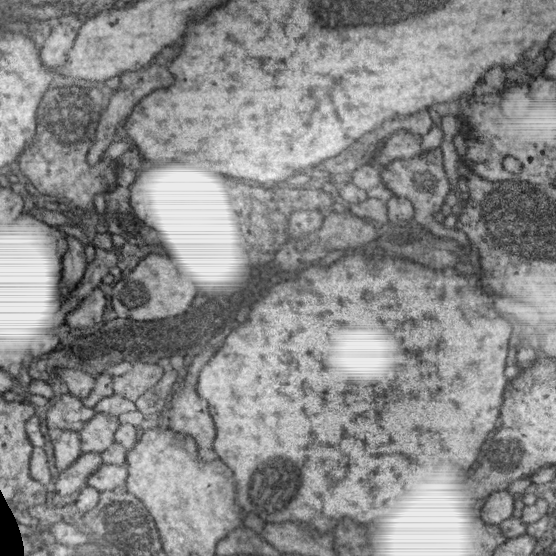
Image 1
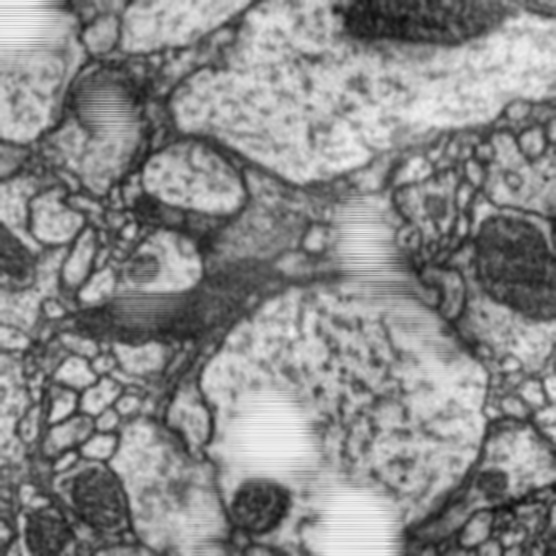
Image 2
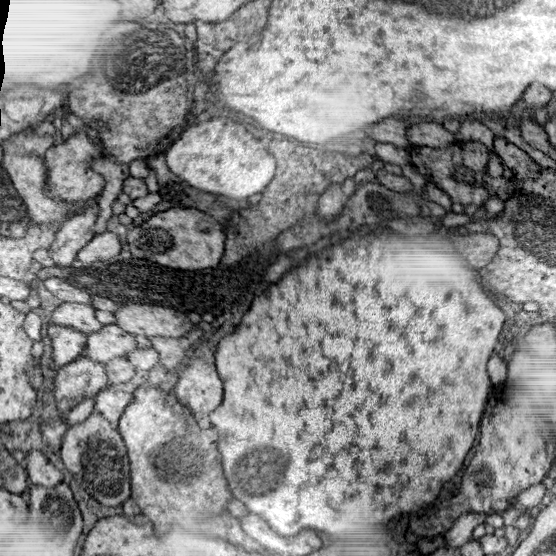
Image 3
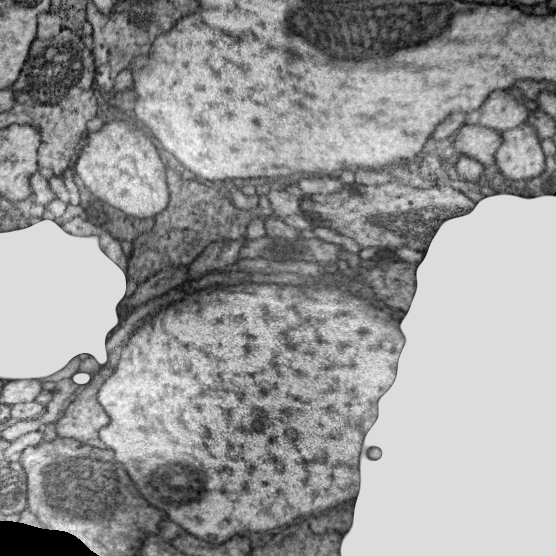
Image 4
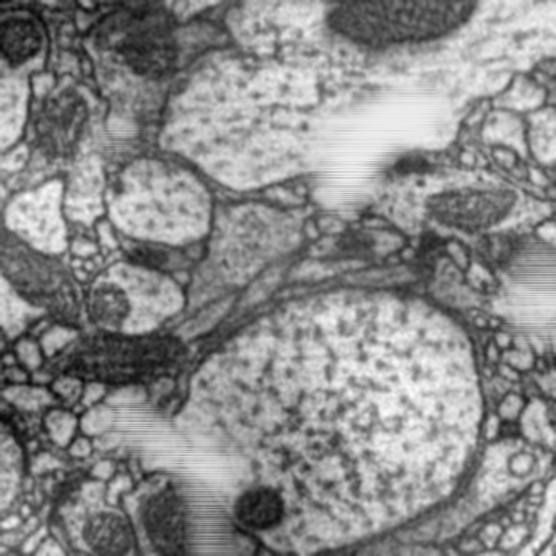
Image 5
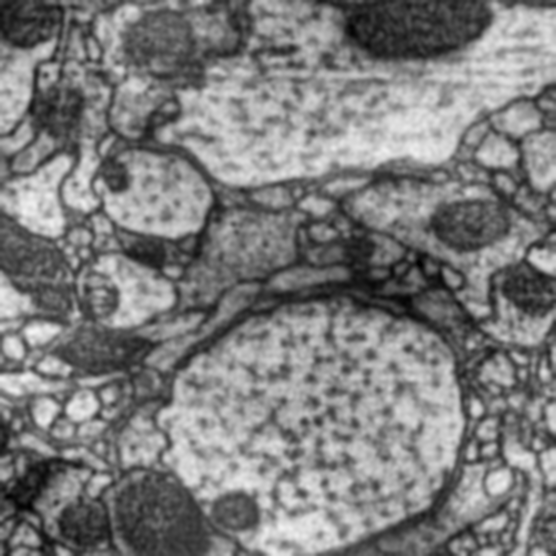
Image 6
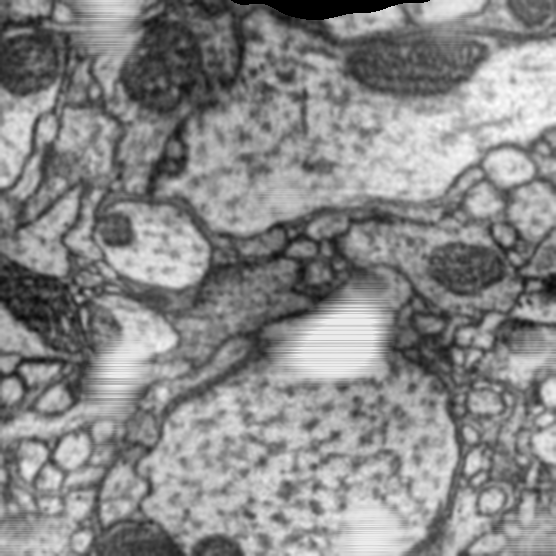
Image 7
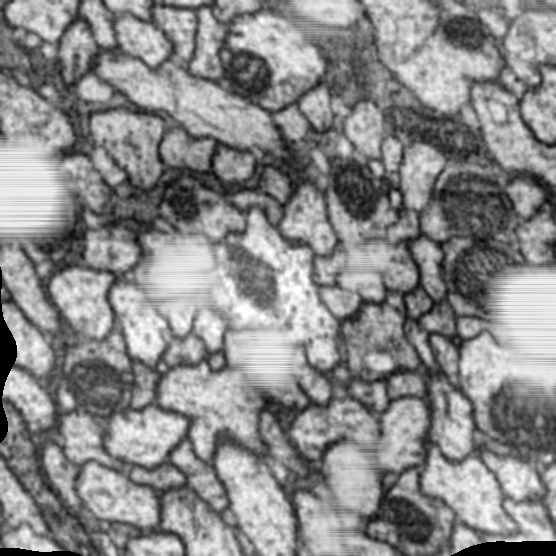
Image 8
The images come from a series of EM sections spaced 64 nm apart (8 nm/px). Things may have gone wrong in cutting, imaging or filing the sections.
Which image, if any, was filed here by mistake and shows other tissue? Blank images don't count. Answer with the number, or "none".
8

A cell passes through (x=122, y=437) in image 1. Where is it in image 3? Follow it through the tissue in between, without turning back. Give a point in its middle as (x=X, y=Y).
(x=145, y=359)

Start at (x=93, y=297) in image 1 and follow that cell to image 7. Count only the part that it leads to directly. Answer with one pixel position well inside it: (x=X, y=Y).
(x=35, y=372)

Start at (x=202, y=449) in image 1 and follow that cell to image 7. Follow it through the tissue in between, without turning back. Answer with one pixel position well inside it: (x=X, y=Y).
(x=120, y=495)

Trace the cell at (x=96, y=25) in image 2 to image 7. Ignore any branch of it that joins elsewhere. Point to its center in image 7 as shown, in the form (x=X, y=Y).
(x=48, y=128)

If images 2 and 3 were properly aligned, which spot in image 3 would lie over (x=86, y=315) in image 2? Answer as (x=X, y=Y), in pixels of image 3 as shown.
(x=83, y=271)

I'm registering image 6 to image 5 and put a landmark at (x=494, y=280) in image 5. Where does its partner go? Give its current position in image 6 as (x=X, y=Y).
(x=484, y=296)

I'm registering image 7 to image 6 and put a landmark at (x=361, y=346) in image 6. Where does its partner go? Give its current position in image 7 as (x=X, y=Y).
(x=373, y=387)

